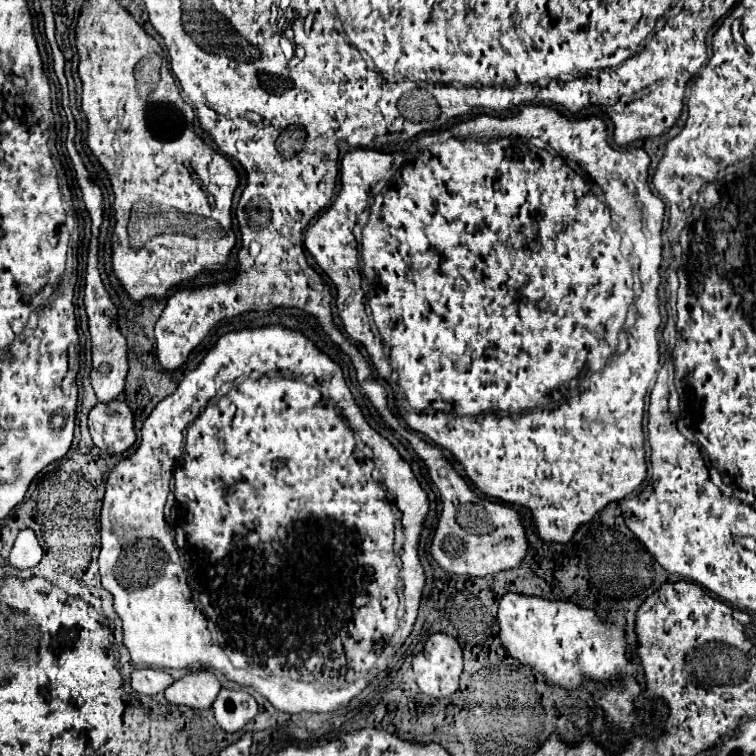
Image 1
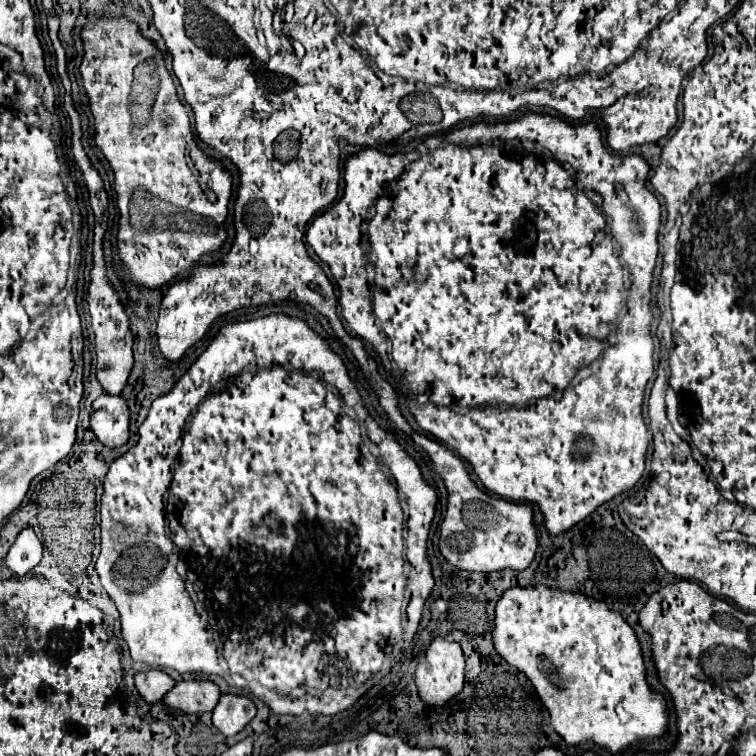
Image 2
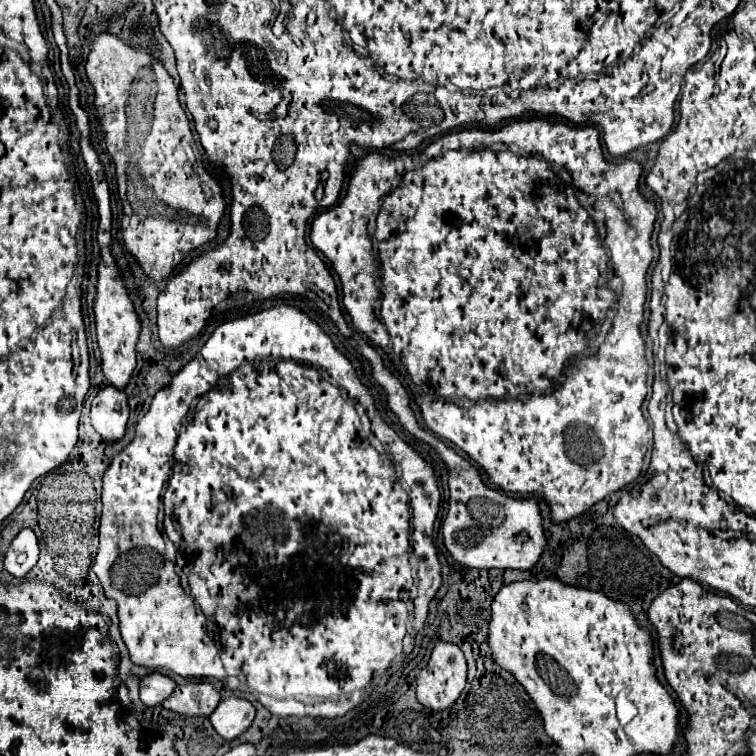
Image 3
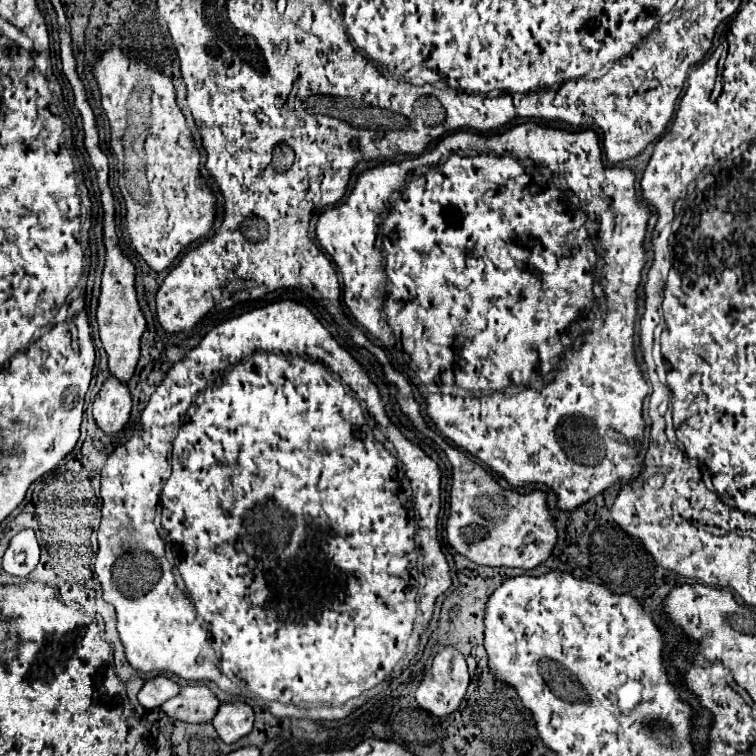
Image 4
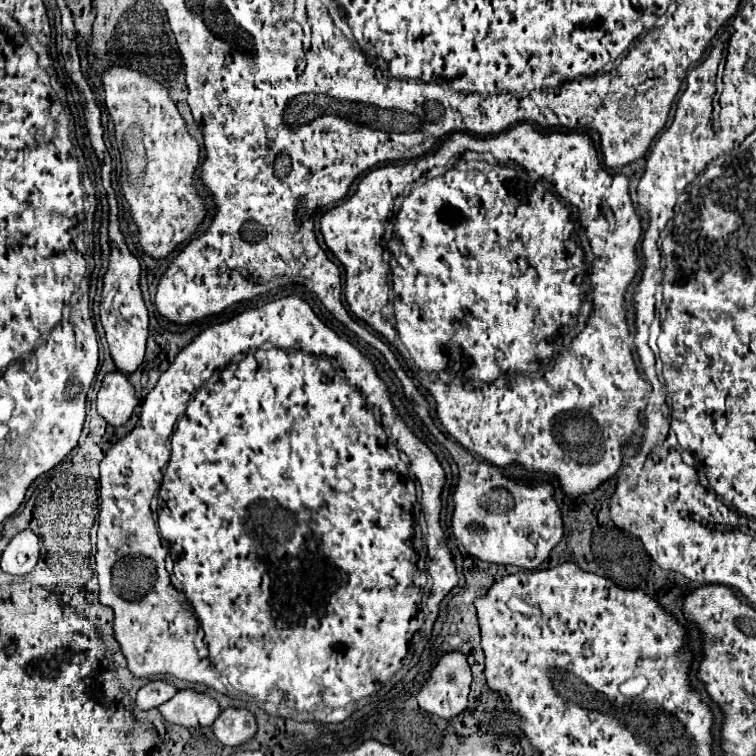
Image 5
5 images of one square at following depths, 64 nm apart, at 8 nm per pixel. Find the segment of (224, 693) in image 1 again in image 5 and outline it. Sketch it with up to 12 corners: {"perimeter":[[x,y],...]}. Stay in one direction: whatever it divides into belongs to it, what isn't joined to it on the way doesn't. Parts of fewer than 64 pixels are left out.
{"perimeter":[[228,708],[212,724],[224,746],[240,746],[256,734],[246,708]]}

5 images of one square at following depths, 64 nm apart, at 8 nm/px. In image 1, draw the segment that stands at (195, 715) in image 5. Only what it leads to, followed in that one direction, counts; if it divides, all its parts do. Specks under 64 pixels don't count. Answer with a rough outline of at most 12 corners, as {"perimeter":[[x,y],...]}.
{"perimeter":[[190,672],[166,692],[170,704],[212,708],[220,682],[214,672]]}

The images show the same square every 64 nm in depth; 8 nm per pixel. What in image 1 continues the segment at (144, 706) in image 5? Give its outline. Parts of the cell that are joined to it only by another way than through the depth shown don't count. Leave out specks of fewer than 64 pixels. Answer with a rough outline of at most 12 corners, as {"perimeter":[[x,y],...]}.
{"perimeter":[[134,670],[132,688],[162,694],[174,678],[162,670]]}

